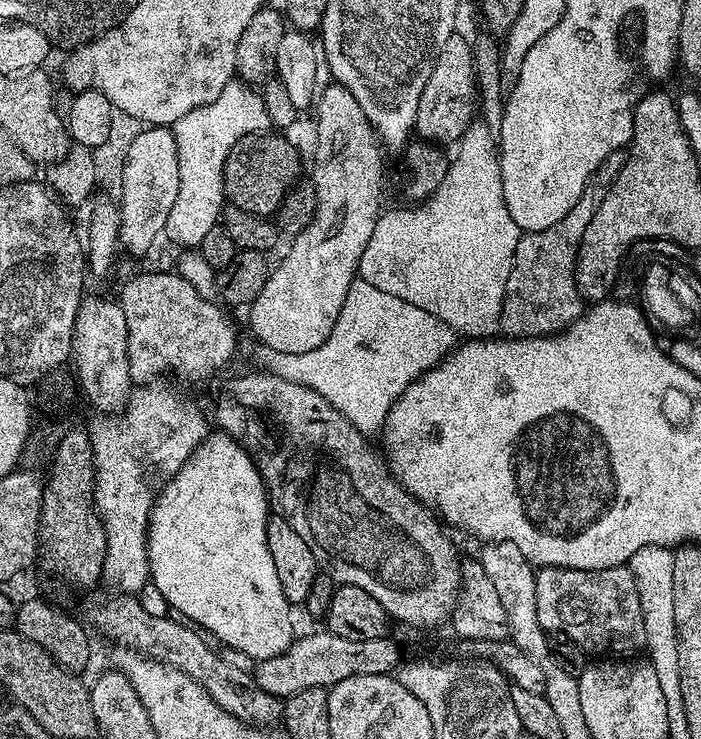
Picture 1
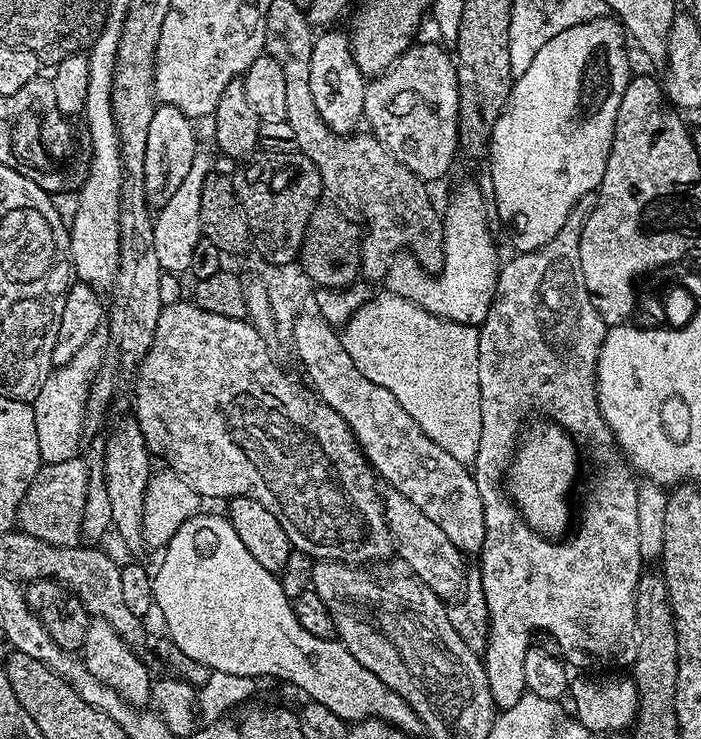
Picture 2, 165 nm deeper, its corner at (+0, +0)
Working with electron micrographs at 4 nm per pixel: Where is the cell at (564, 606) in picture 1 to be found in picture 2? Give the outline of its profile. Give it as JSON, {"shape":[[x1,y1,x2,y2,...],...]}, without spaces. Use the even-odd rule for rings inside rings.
{"shape":[[595,192,578,198,578,202,572,207,572,213,566,218,562,230,558,230,558,234,554,234,554,238,550,238,550,242,546,242,542,247,536,248,532,252,521,252,513,255,513,260,506,261,505,259,503,263,499,265,499,276,496,280,496,290,493,294,492,305,489,308,489,313,486,314,484,323,479,325,478,390,480,391,480,405,482,406,482,438,478,438,478,454,474,461,474,475,476,485,478,486,478,494,482,494,484,525,486,526,484,545,482,545,478,553,478,559,480,559,480,577,478,577,478,583,481,586,481,590,485,592,486,606,489,610,488,642,482,659,484,669,486,670,486,678,490,682,492,703,500,710,514,706,514,702,518,702,518,698,524,695,526,691,524,687,524,675,522,674,522,662,526,658,526,650,530,647,531,640,528,639,531,638,532,631,534,631,535,628,541,628,542,631,549,632,549,634,556,639,557,646,555,645,555,647,559,649,563,659,567,661,573,669,624,670,635,662,636,655,638,654,634,602,636,601,638,578,642,571,642,565,645,563,644,555,638,550,638,502,640,501,638,498,638,482,637,479,635,481,632,477,628,476,630,468,622,459,621,453,612,449,614,437,612,431,608,428,608,423,602,418,600,407,598,406,598,398,596,397,596,363,598,362,600,347,604,341,606,326,602,322,598,310,594,310,594,302,590,302,590,294,586,290,586,278,582,278,582,254,580,253,582,226,590,214,590,210,594,210,595,205],[535,408,541,408,541,410,548,415,545,417,565,429,573,441,579,442,581,445,584,443,588,448,604,448,596,456,597,462,600,463,600,476,594,477,593,480,589,482,588,493,584,496,584,509,580,512,580,529,578,529,576,533,573,531,571,535,561,539,559,542,553,542,549,537,541,536,540,533,535,532,525,520,520,519,516,511,516,505,512,503,504,485,508,466,516,454,518,441,522,436,520,423,522,423]]}

